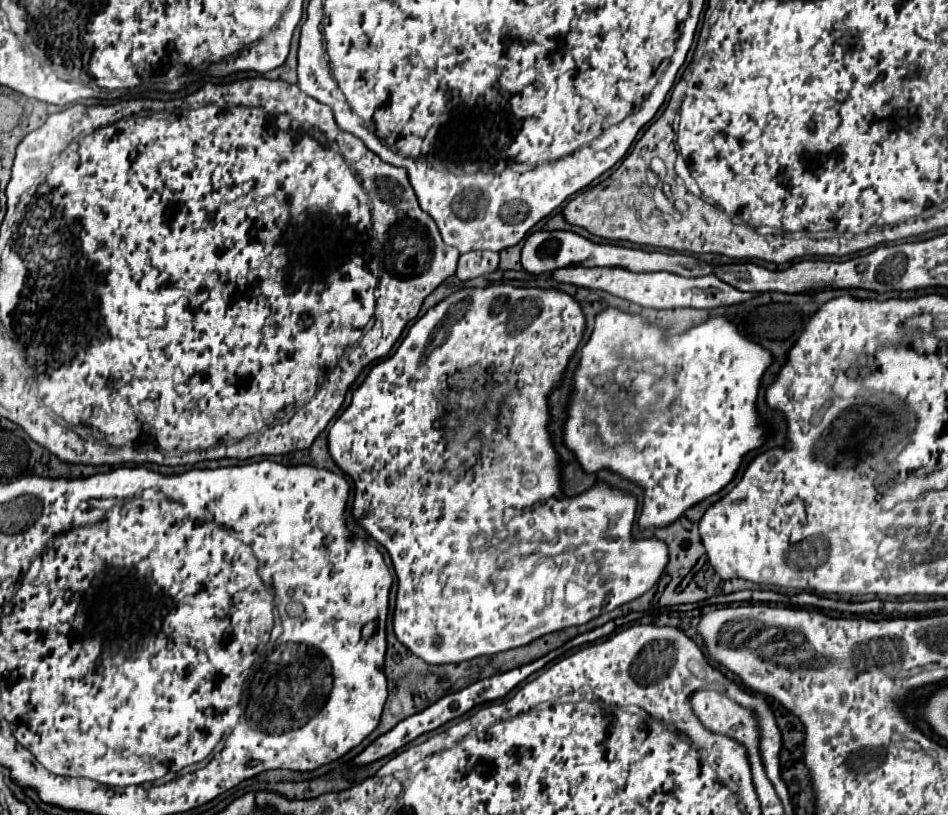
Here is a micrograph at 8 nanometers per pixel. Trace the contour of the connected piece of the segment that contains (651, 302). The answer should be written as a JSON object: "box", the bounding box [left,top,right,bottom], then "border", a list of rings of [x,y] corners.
{"box":[551,267,755,309],"border":[[[563,267],[551,273],[551,277],[559,283],[573,283],[587,289],[601,289],[621,299],[627,299],[641,307],[655,307],[655,309],[671,309],[671,307],[697,307],[697,309],[715,309],[723,305],[743,303],[755,297],[755,293],[737,291],[733,285],[717,279],[715,275],[705,277],[681,277],[667,271],[655,273],[635,273],[625,271],[625,267]]]}

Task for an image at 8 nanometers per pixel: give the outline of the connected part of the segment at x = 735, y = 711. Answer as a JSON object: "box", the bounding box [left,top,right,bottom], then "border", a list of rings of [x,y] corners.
{"box":[691,691,759,757],"border":[[[695,691],[691,707],[697,719],[713,733],[729,735],[747,749],[747,757],[759,757],[757,719],[753,711],[737,705],[717,691]]]}

